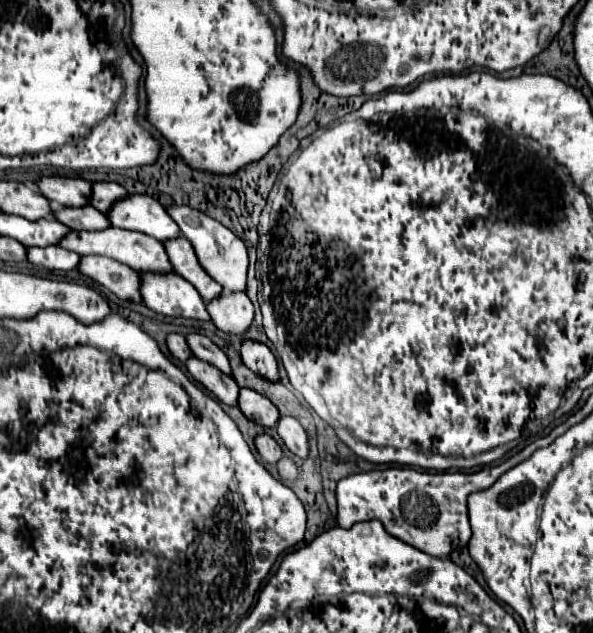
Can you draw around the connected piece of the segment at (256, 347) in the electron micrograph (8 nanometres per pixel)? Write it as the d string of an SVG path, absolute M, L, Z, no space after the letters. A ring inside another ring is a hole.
M244 338L242 340L242 362L254 370L256 374L268 378L268 380L278 380L278 366L276 366L276 358L270 352L270 348L258 340L250 340Z

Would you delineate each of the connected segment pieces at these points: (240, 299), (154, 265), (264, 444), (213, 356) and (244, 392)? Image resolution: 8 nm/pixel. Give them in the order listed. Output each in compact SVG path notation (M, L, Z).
M246 292L220 294L206 304L206 310L220 330L232 334L246 332L254 318L254 306Z
M114 226L104 228L104 230L92 230L92 232L72 230L60 240L58 246L72 250L72 252L78 252L80 256L86 256L86 254L108 256L108 258L114 258L122 264L128 264L132 270L140 270L140 272L146 272L146 270L148 272L170 272L172 270L170 260L164 252L164 246L158 240L154 240L142 232L134 232L134 230L122 230L122 228L114 228Z
M258 434L254 438L254 446L256 446L258 454L262 456L262 460L266 460L270 464L276 464L282 456L282 448L278 446L278 442L270 434Z
M194 332L194 334L186 336L186 342L188 342L188 346L190 346L190 350L192 350L192 354L196 358L200 358L200 360L216 366L218 370L222 370L226 374L230 374L230 364L228 364L226 354L208 336Z
M240 388L240 396L238 396L238 408L242 410L244 416L248 416L252 422L272 428L278 422L278 408L266 400L266 396L250 390L250 388Z

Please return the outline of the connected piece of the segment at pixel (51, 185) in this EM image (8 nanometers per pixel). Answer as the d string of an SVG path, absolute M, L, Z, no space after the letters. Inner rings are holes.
M42 176L36 178L36 186L44 198L62 206L86 206L86 196L90 196L90 182L82 178Z

